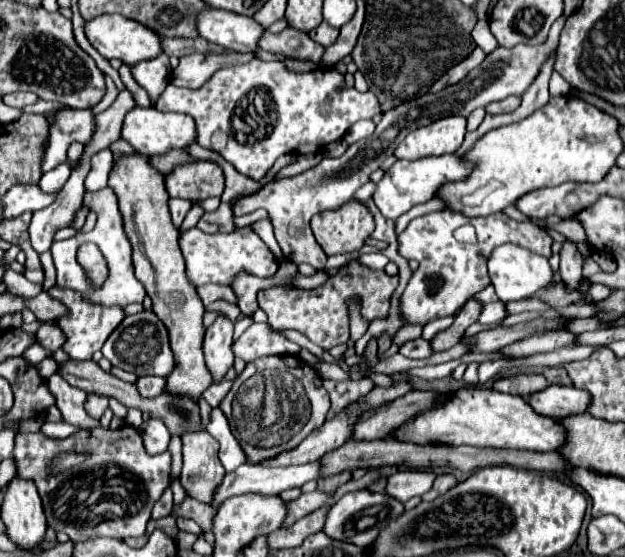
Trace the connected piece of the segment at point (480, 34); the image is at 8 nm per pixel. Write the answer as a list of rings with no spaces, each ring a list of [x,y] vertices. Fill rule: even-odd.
[[[478,20],[476,28],[474,28],[474,32],[472,32],[472,38],[474,38],[474,42],[476,42],[486,54],[490,54],[490,52],[494,50],[494,46],[498,46],[498,42],[494,40],[494,36],[492,36],[486,20]]]

